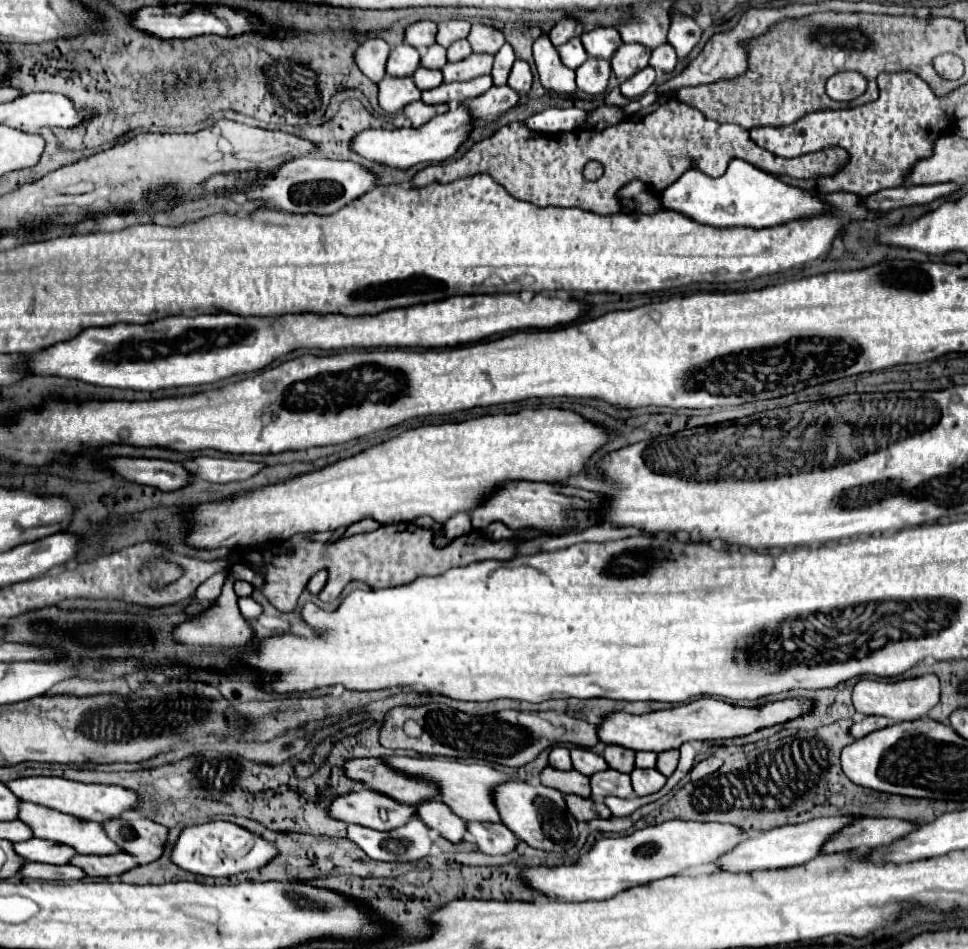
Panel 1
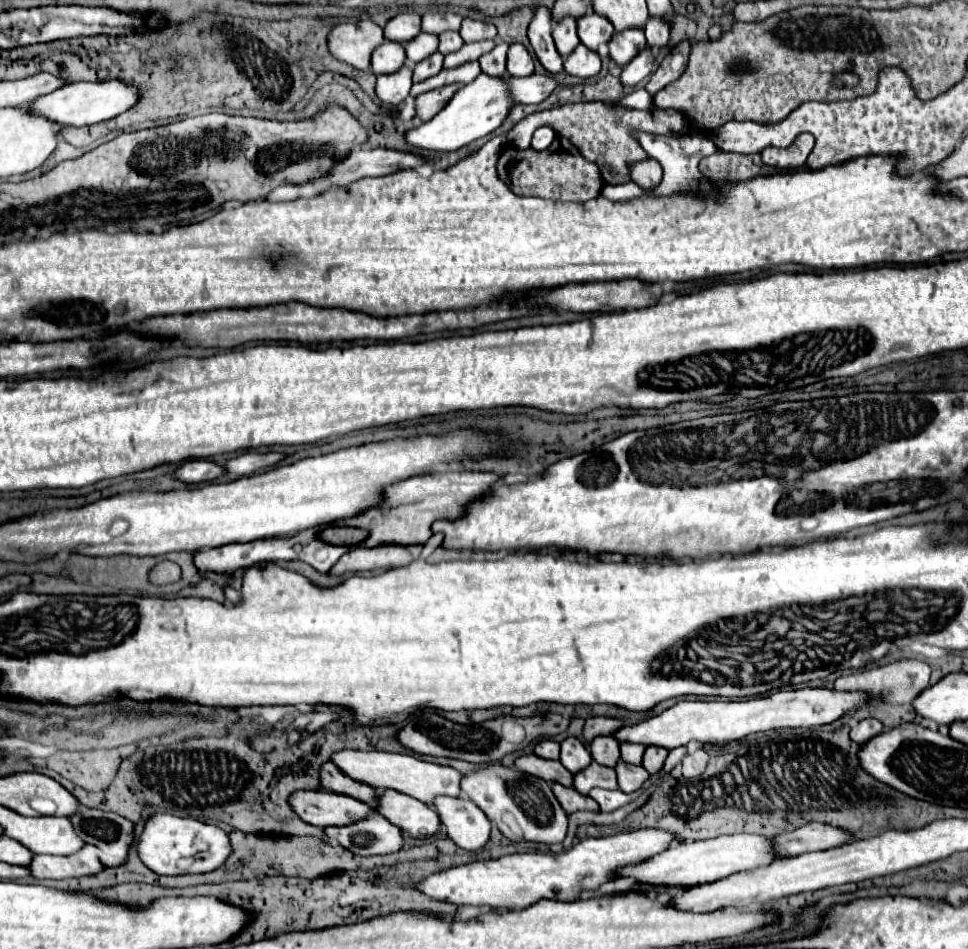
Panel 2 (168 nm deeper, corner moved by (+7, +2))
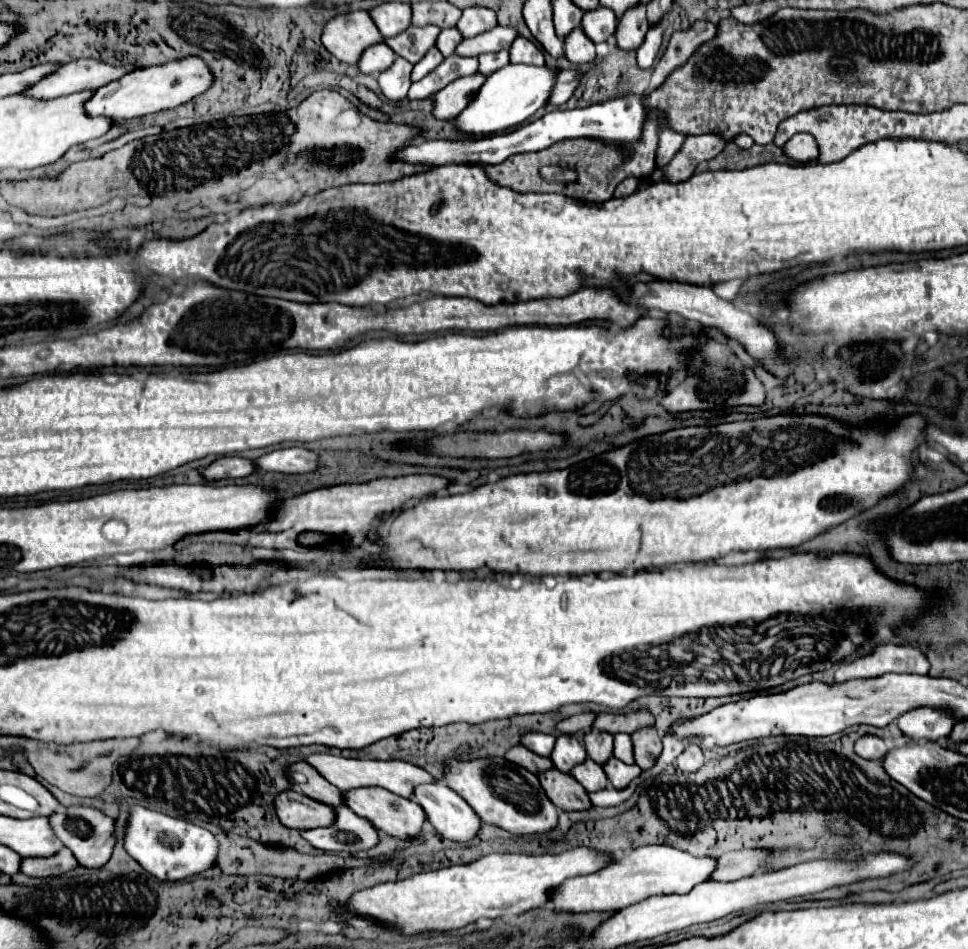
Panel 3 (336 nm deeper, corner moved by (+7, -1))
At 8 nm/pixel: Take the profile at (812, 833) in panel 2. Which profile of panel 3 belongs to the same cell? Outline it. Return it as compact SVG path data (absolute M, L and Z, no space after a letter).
M742 849L742 851L730 851L718 857L716 871L708 877L710 881L736 881L744 879L748 875L754 875L756 869L760 869L766 861L770 851L766 849Z

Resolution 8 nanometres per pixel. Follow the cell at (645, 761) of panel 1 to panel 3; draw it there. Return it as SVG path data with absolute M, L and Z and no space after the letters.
M614 735L614 757L624 761L624 763L634 763L634 755L632 755L632 739L630 735Z

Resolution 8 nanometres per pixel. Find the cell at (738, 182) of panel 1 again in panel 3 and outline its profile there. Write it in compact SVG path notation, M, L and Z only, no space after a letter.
M628 93L604 103L596 103L584 109L570 109L570 111L552 111L544 117L526 123L510 133L480 137L480 139L458 139L458 141L446 141L446 139L428 139L420 145L408 145L400 153L396 153L396 159L406 163L422 163L422 165L450 165L450 163L502 163L510 155L516 153L530 153L530 151L542 151L550 147L552 143L560 139L570 137L596 137L596 139L612 139L612 141L636 141L642 133L644 123L644 107L640 101L640 95Z

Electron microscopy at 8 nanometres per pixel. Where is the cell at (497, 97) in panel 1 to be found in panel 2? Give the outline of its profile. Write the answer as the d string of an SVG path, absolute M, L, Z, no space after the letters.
M504 74L504 82L508 84L508 96L516 104L538 104L550 96L556 88L554 78L548 76L526 76L526 78L512 78Z

